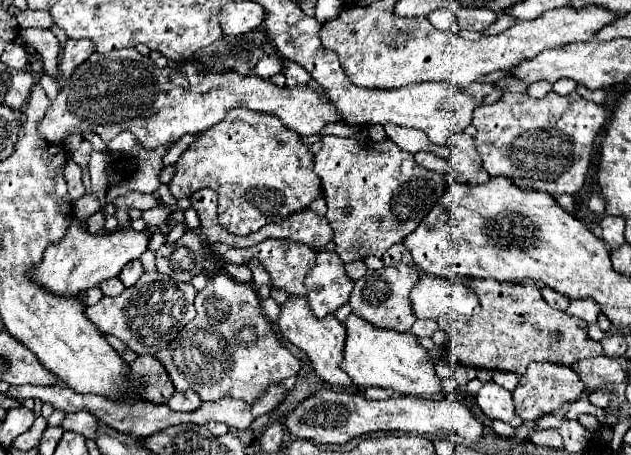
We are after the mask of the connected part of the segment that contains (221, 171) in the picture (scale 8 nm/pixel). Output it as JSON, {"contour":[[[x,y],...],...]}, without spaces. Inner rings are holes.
{"contour":[[[237,108],[219,126],[199,134],[191,148],[183,152],[169,186],[175,198],[191,196],[201,188],[215,190],[219,196],[219,222],[227,230],[247,236],[263,228],[263,224],[267,226],[291,212],[307,210],[313,200],[323,196],[311,162],[309,146],[299,134],[287,130],[279,118]]]}

